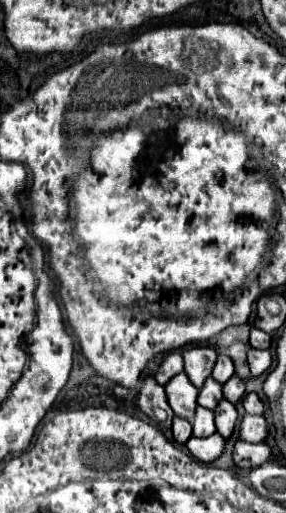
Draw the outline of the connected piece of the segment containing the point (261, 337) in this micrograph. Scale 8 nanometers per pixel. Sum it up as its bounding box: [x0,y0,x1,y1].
[250,327,270,349]

